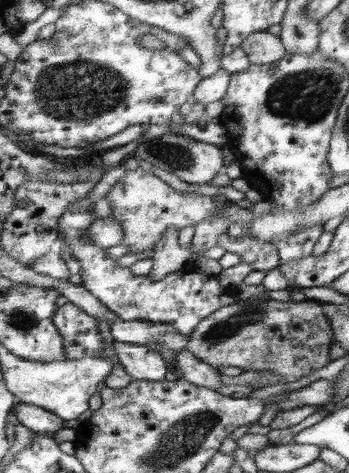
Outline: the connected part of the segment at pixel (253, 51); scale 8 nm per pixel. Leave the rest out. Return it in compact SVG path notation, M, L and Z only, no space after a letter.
M268 31L249 34L239 47L247 54L252 65L269 65L283 59L288 53L280 37Z

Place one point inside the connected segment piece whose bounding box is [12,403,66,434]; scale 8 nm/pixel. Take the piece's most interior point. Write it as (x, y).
(33, 417)

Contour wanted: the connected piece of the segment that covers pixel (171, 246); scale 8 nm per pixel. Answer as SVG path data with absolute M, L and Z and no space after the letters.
M176 229L167 230L155 244L150 256L154 262L152 271L148 274L150 280L164 280L168 274L182 271L184 266L193 262L194 255L178 243L178 234Z

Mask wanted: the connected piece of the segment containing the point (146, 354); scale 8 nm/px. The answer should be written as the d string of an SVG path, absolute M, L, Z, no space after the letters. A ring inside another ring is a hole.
M114 341L113 350L124 370L136 380L161 381L168 372L167 362L159 352L148 347Z

